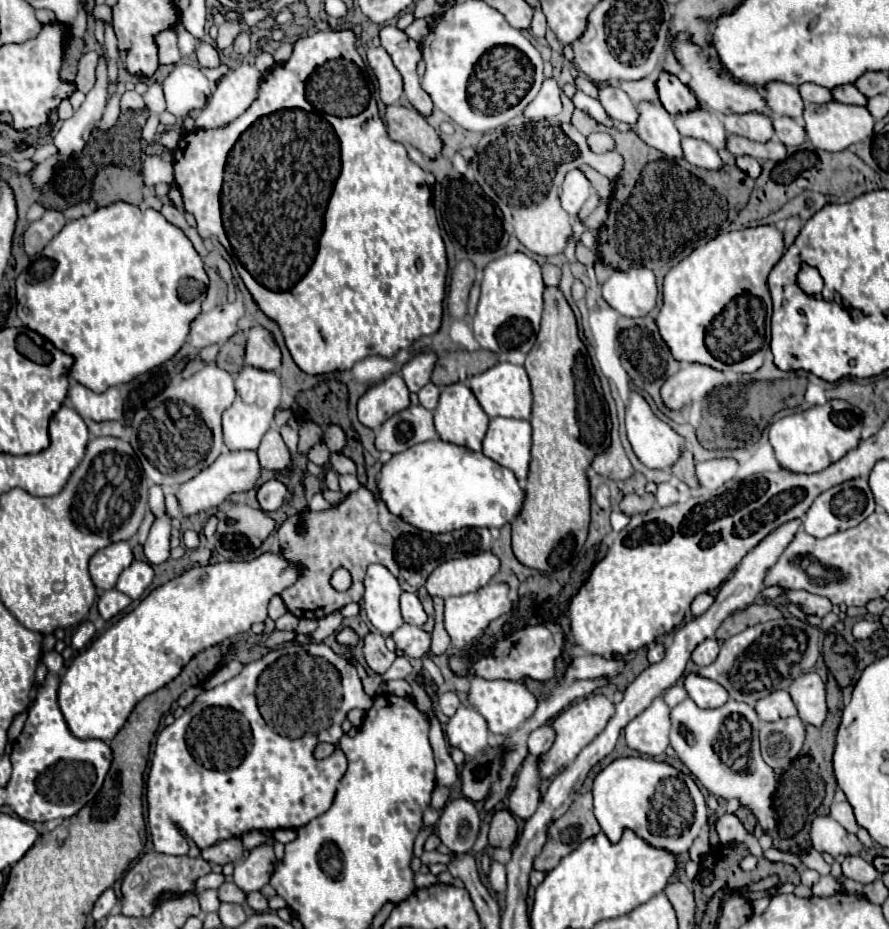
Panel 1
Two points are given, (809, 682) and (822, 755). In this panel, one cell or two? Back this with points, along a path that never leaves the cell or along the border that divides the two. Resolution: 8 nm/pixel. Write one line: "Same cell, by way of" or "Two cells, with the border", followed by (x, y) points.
Two cells, with the border (806, 725), (813, 725), (819, 727), (822, 726), (823, 722), (826, 720), (828, 714), (828, 706), (826, 703), (826, 684)

